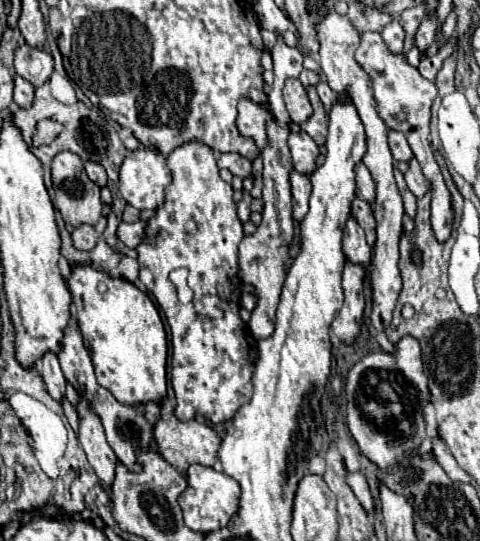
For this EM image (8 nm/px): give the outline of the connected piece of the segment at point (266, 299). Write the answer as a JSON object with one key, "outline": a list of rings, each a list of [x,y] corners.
{"outline":[[[278,36],[278,42],[272,50],[272,60],[274,60],[274,84],[272,92],[268,94],[268,106],[272,114],[276,116],[276,122],[268,124],[268,138],[270,146],[260,154],[264,160],[264,170],[262,170],[262,182],[264,182],[264,212],[262,212],[262,224],[256,228],[254,234],[246,236],[240,242],[240,254],[238,254],[238,268],[240,268],[240,280],[244,284],[250,284],[254,288],[254,296],[258,298],[256,308],[252,310],[252,318],[248,322],[250,332],[256,340],[268,338],[274,332],[274,322],[276,322],[276,308],[280,300],[280,288],[284,286],[284,276],[286,276],[286,262],[288,262],[288,246],[294,238],[294,218],[292,218],[292,194],[290,194],[290,180],[288,174],[292,170],[292,160],[290,160],[290,150],[286,144],[288,138],[288,126],[290,126],[290,116],[284,108],[282,100],[282,86],[288,78],[298,78],[302,72],[302,54],[296,48],[290,48],[282,42],[282,36]]]}

